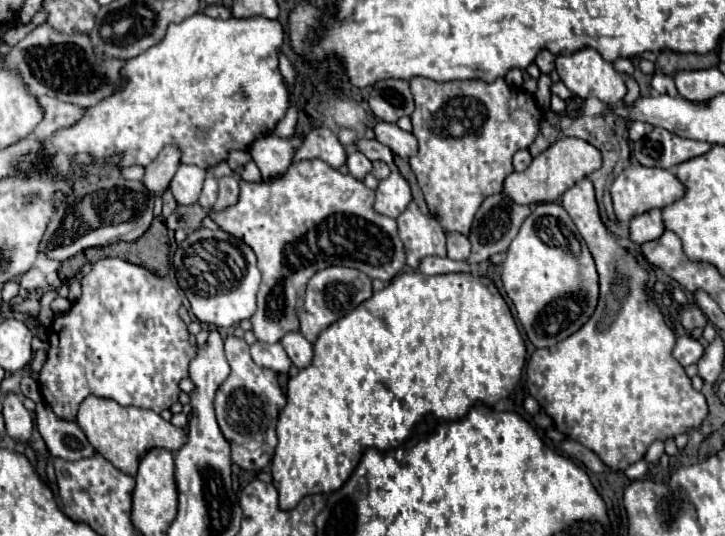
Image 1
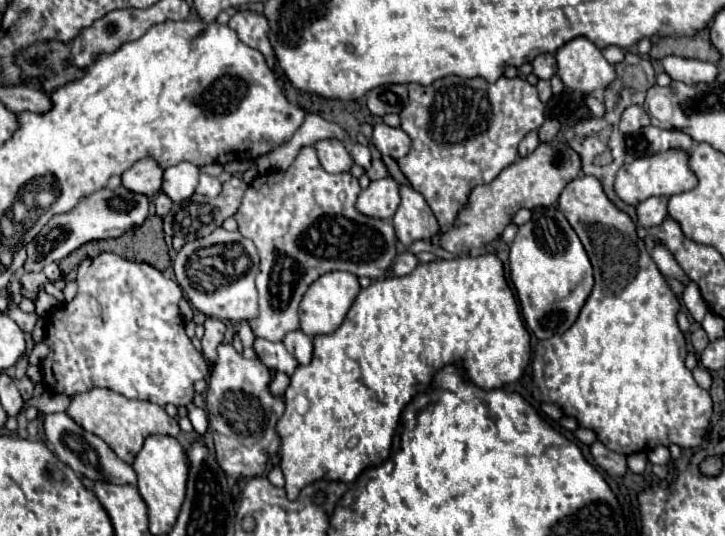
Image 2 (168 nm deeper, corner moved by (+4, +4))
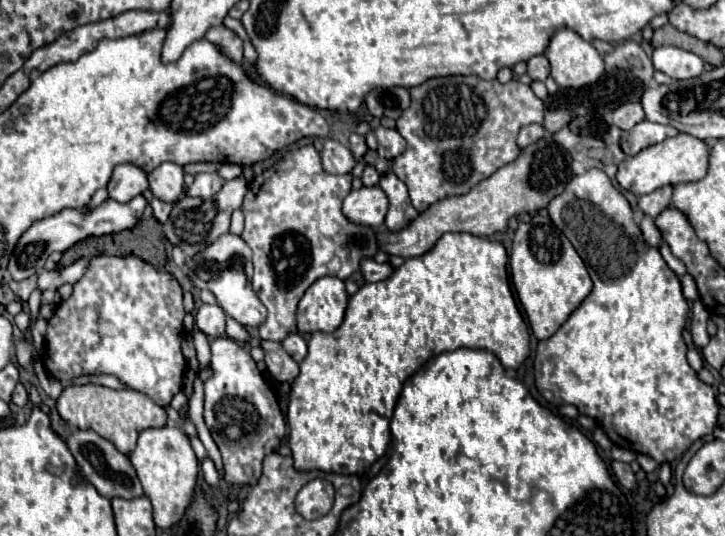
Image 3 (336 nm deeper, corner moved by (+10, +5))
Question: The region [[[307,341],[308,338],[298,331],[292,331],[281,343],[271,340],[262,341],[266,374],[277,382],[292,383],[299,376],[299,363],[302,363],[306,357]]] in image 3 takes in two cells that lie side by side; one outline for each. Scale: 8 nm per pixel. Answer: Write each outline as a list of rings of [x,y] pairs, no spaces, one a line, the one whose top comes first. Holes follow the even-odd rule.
[[[292,331],[291,334],[285,336],[281,343],[284,350],[292,356],[295,362],[302,363],[308,351],[307,341],[306,336],[299,334],[298,331]]]
[[[264,340],[261,347],[265,353],[263,363],[265,363],[268,376],[273,377],[273,379],[280,383],[292,383],[299,376],[299,362],[295,362],[292,356],[288,355],[282,343]]]

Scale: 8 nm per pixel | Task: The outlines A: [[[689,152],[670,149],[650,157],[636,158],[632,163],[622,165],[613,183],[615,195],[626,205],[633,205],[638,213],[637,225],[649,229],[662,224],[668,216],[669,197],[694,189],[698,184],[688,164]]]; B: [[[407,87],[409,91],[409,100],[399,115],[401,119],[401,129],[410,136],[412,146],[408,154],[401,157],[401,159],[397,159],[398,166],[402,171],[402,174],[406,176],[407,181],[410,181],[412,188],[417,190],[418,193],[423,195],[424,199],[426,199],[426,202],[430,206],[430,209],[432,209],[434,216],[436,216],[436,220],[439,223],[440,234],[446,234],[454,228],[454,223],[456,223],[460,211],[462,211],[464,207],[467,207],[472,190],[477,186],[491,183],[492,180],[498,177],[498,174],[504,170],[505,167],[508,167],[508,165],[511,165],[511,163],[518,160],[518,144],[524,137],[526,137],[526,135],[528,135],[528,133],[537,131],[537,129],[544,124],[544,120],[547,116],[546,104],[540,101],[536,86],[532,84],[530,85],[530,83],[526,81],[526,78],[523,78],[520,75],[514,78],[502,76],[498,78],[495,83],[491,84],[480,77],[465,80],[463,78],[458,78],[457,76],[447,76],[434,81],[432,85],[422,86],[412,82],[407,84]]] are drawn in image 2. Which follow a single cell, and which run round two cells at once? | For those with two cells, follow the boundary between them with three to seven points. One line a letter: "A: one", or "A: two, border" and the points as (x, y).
A: two, border (668, 197), (662, 195), (649, 196), (635, 206)
B: one

